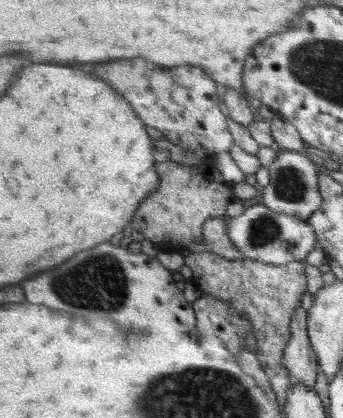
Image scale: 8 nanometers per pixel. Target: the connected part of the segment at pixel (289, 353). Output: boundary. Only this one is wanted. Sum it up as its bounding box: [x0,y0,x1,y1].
[284,306,319,386]

